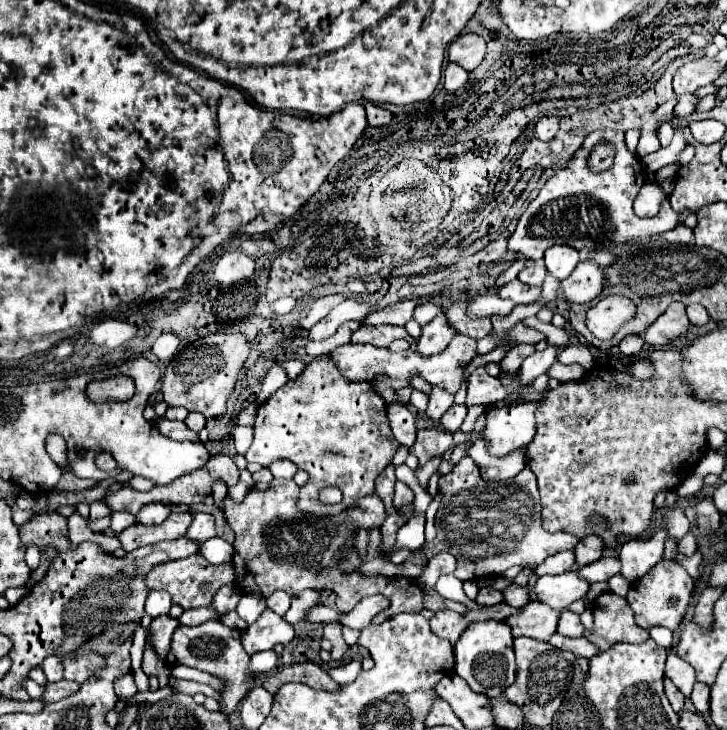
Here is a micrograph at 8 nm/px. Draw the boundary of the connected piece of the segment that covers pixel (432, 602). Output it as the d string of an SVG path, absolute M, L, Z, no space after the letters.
M429 589L429 591L423 591L423 605L425 609L429 611L439 611L439 609L453 609L453 611L463 611L467 609L463 603L457 603L457 601L449 601L449 599L443 599L435 589Z

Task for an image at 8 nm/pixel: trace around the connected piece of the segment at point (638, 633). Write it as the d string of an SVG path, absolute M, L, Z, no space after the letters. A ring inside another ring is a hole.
M613 591L601 593L595 601L593 601L593 629L585 631L583 637L587 641L591 641L597 651L607 651L609 647L613 647L615 643L643 643L649 639L649 631L641 629L635 619L633 619L633 609L629 607L629 603L619 597Z

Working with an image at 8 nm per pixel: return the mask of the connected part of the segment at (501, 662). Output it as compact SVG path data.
M481 621L469 625L463 639L455 645L455 673L469 683L469 687L487 697L497 697L515 681L515 651L511 627L503 621Z

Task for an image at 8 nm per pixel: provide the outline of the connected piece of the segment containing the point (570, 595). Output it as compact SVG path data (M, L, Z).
M569 571L561 575L539 577L529 591L535 593L537 601L549 605L555 611L563 611L573 601L583 599L587 589L589 589L589 583L583 581L575 571Z

